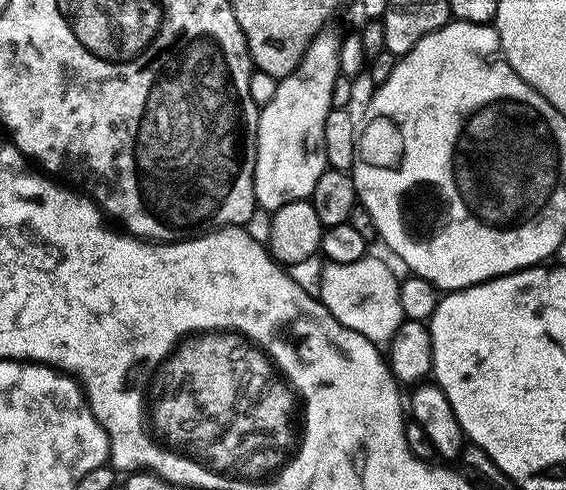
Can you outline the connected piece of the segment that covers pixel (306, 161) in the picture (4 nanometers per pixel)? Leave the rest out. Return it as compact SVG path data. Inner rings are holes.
M325 29L312 40L302 57L302 61L294 71L279 80L272 98L265 107L259 108L260 119L256 122L256 172L254 173L254 197L257 208L265 212L277 211L282 205L290 205L290 201L299 199L311 200L314 185L318 185L318 177L329 170L326 153L326 117L334 110L332 94L336 80L341 78L338 65L341 32Z

